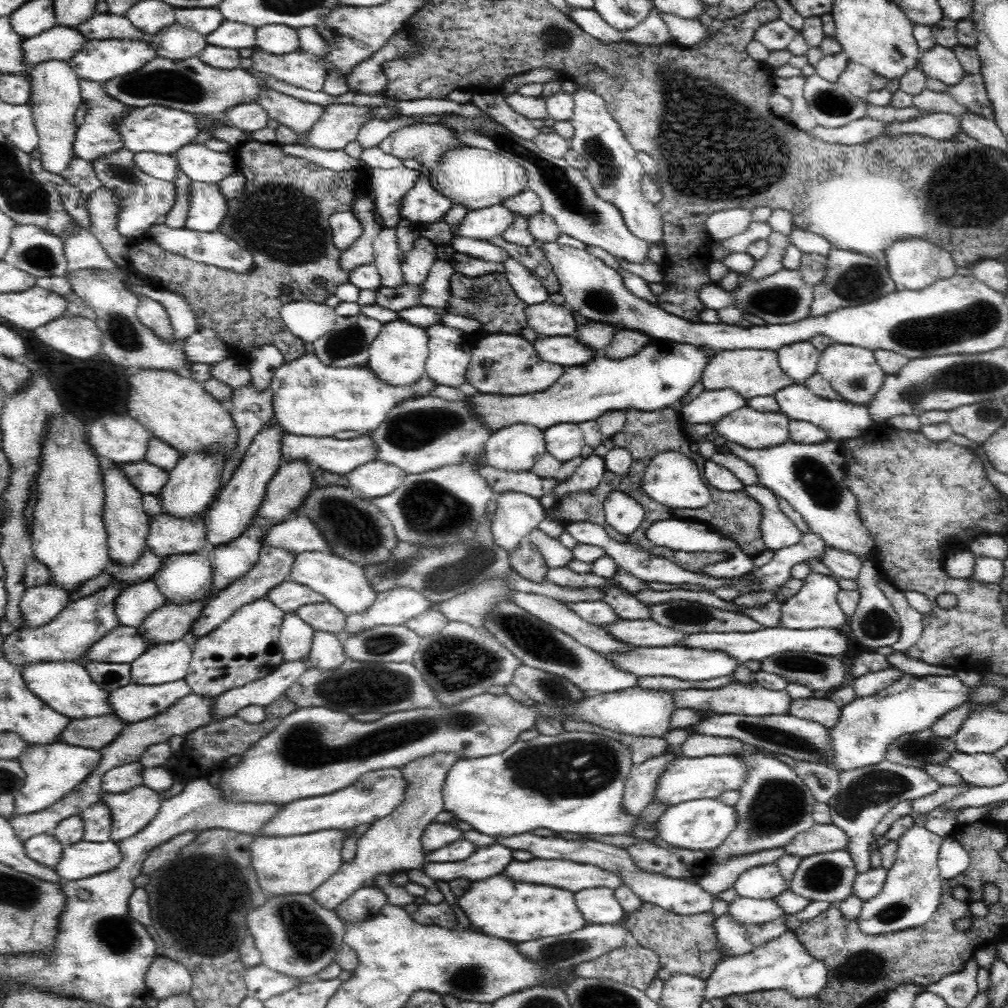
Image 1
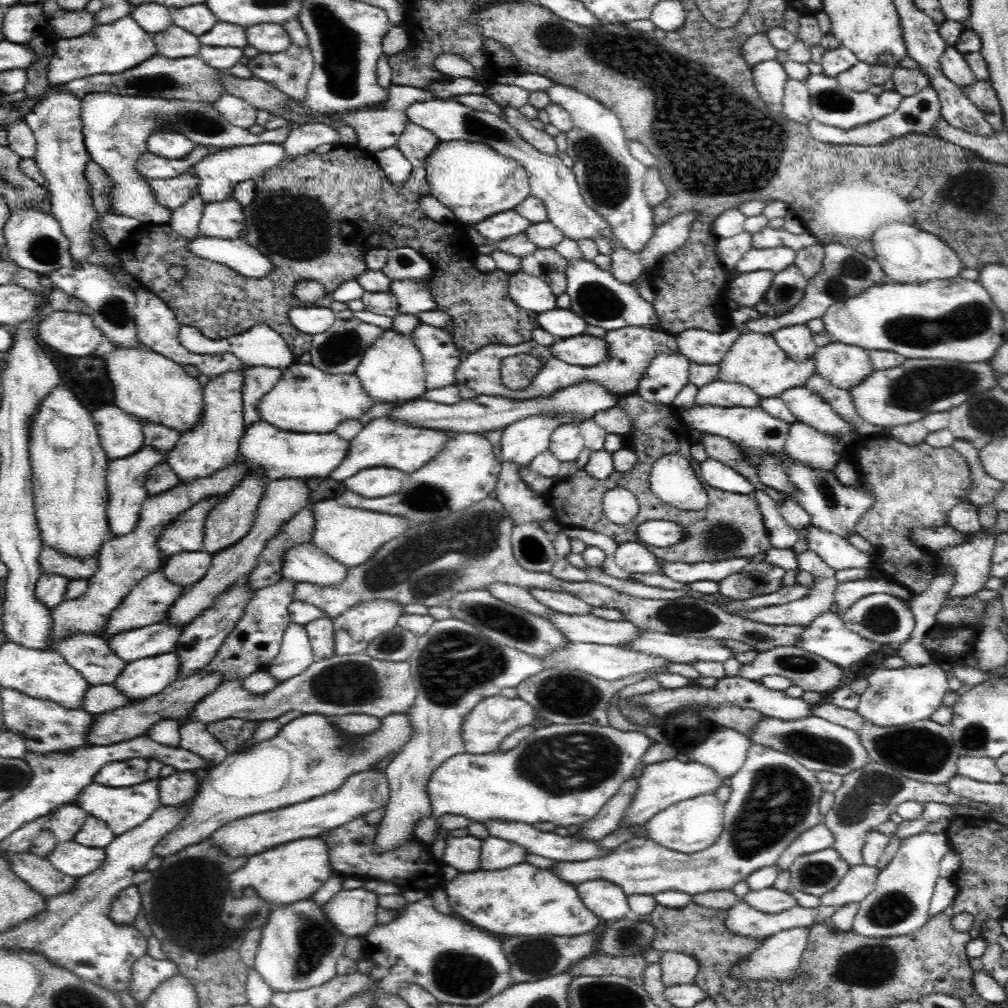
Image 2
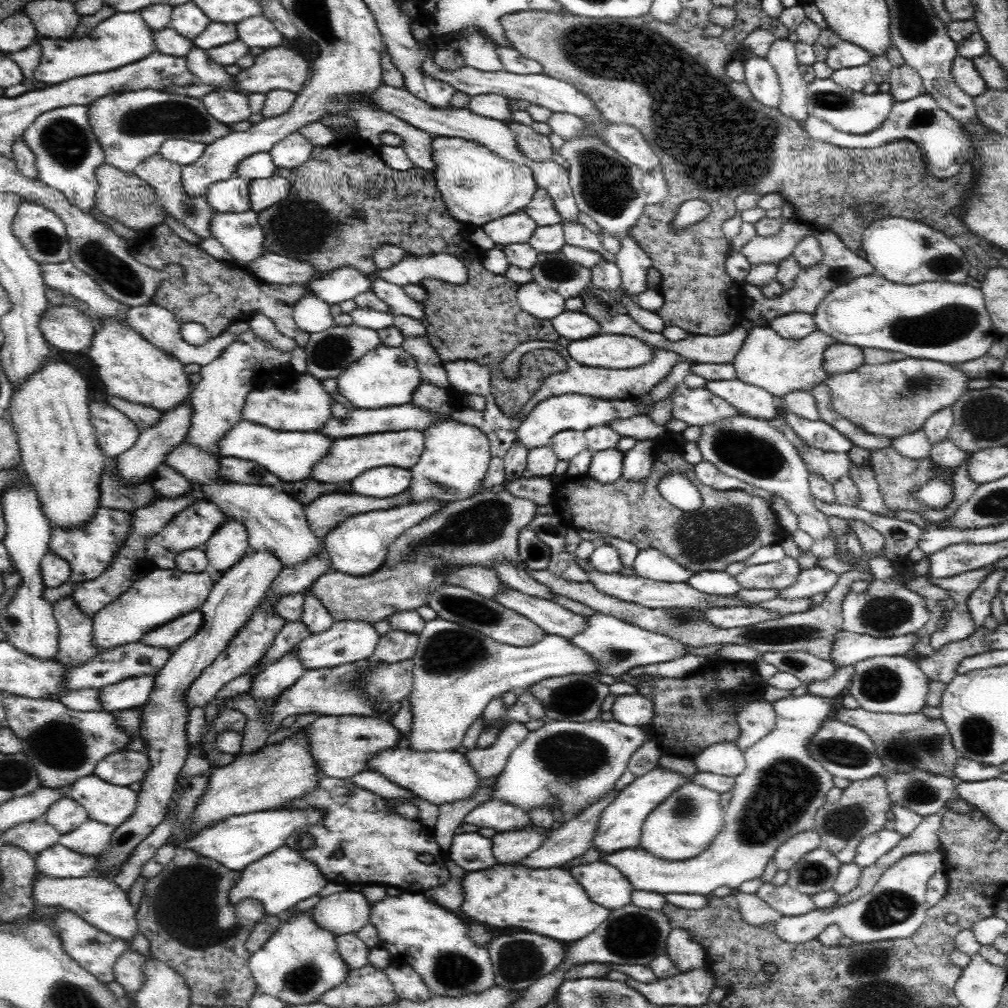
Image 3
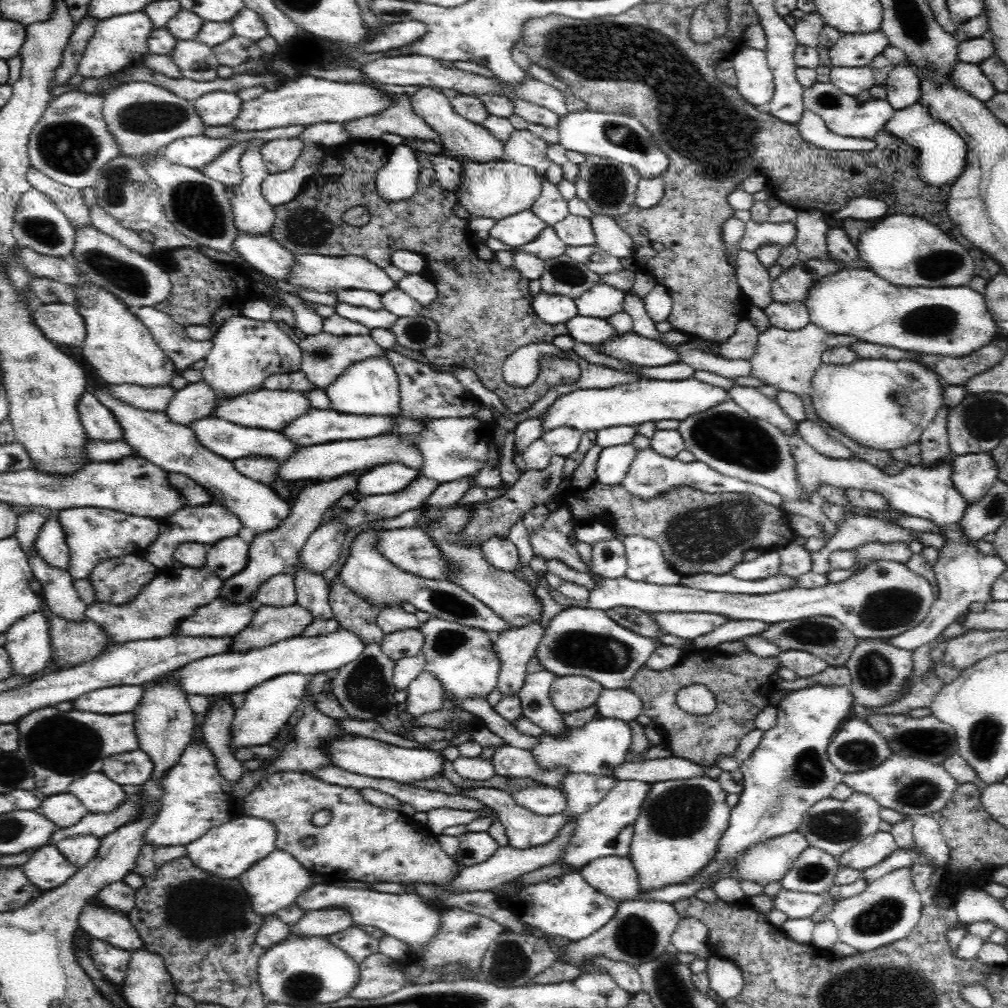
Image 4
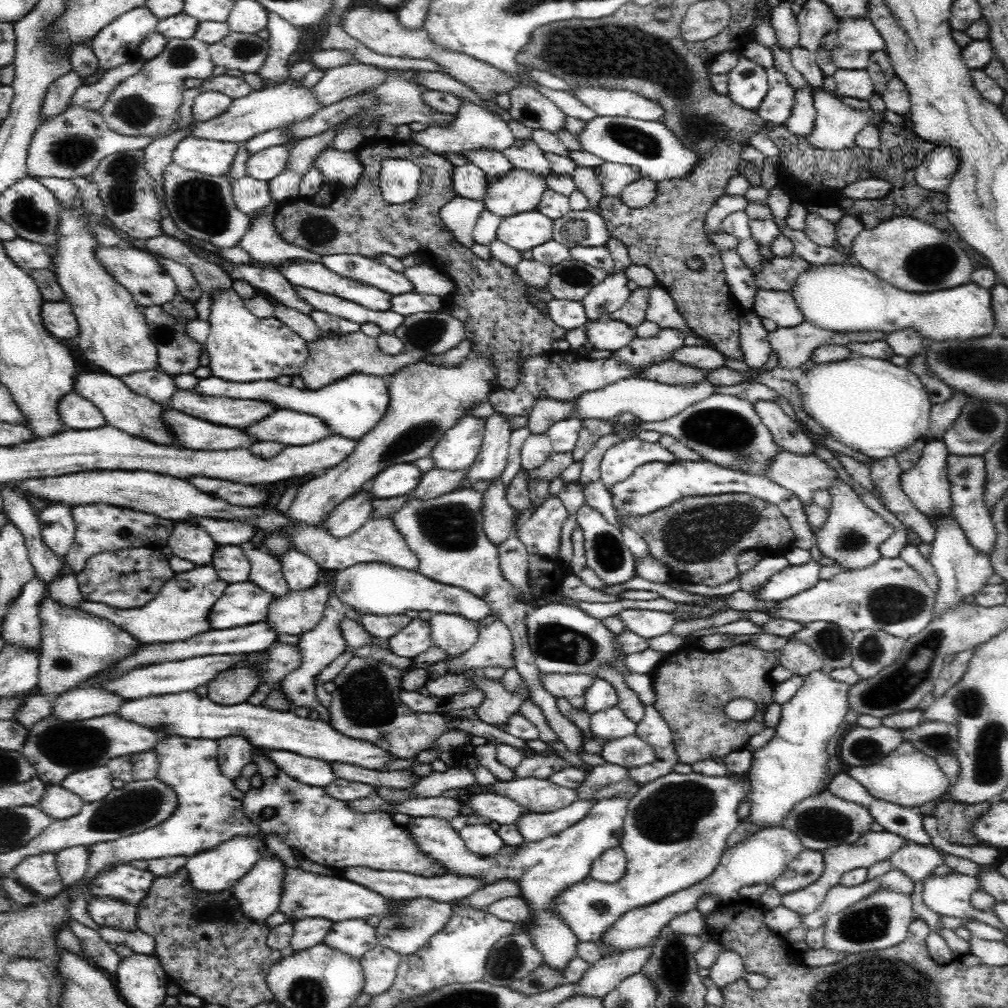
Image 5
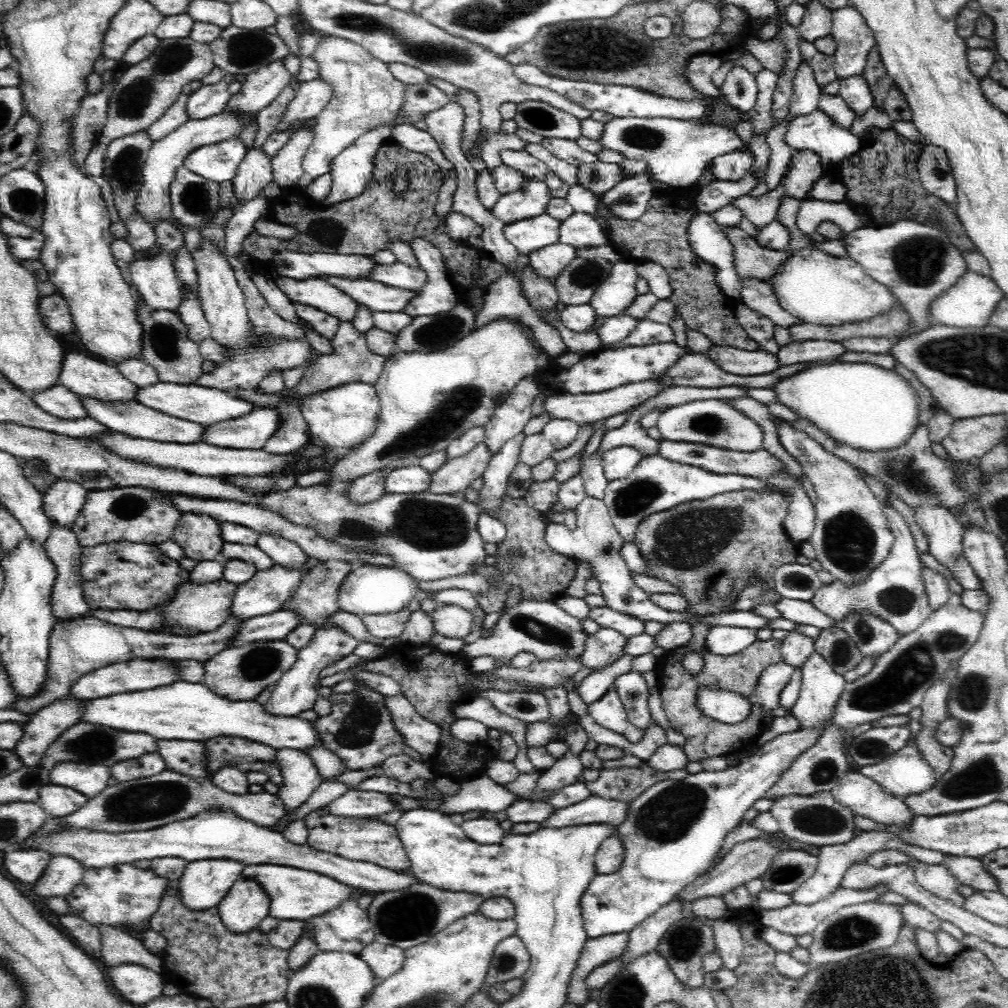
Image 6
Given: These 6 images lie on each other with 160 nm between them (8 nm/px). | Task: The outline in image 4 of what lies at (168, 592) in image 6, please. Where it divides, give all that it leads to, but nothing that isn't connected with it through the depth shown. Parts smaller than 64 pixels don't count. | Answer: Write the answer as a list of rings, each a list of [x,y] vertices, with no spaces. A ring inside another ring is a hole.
[[[129,554],[102,561],[88,579],[95,588],[97,602],[118,606],[132,600],[160,571],[140,554]]]

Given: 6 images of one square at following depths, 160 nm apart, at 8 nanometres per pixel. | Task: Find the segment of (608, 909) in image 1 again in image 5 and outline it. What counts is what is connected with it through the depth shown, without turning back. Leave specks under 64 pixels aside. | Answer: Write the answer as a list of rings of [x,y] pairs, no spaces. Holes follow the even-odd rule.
[[[621,847],[606,850],[590,866],[588,876],[594,880],[614,884],[621,880],[627,869],[627,859]]]

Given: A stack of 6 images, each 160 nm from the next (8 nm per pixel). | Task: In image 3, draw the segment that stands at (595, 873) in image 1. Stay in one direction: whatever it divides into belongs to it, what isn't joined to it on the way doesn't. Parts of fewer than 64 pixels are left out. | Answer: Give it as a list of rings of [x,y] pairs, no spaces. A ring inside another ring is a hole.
[[[808,693],[802,696],[790,695],[770,703],[775,713],[774,731],[744,751],[746,769],[739,776],[734,777],[734,786],[730,789],[731,798],[724,810],[723,829],[714,837],[706,850],[690,859],[668,861],[638,846],[604,855],[600,862],[620,871],[630,881],[632,890],[644,890],[663,895],[676,893],[711,896],[712,892],[720,886],[728,886],[736,890],[743,882],[760,878],[766,866],[773,862],[781,844],[796,833],[812,830],[818,809],[825,804],[825,797],[834,787],[831,774],[809,756],[807,747],[823,720],[831,718],[834,700]]]

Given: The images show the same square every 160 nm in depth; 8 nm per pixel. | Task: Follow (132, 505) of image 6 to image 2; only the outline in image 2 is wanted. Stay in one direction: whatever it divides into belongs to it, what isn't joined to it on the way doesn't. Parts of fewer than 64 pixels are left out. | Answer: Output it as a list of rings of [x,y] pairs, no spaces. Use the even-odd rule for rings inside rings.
[[[43,547],[40,551],[38,563],[40,563],[40,576],[60,575],[72,580],[78,578],[89,579],[98,568],[97,557],[74,559],[46,547]]]

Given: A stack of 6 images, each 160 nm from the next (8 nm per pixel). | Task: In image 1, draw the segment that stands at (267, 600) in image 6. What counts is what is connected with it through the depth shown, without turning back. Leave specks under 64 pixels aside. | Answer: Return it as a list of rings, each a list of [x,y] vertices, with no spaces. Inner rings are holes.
[[[122,626],[111,630],[106,636],[99,638],[84,654],[76,660],[76,664],[86,666],[93,662],[128,663],[134,662],[142,652],[146,652],[146,641],[140,637],[136,627]]]

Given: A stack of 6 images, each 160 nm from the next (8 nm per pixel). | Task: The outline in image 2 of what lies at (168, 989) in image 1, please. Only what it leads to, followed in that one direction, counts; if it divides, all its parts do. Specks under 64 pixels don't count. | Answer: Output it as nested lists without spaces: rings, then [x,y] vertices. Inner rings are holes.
[[[146,953],[133,964],[130,994],[136,1001],[145,1001],[154,990],[158,990],[161,982],[178,975],[178,967],[168,958],[155,959]]]

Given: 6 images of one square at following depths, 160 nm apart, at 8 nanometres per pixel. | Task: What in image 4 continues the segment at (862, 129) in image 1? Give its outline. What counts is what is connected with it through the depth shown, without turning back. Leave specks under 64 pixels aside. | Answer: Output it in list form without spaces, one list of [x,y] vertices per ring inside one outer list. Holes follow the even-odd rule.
[[[918,103],[894,111],[884,125],[884,131],[901,138],[918,151],[920,178],[930,186],[953,185],[966,168],[966,141],[948,124],[934,118],[929,110]],[[810,110],[803,112],[802,118],[796,125],[804,140],[824,150],[864,152],[876,146],[875,139],[848,138],[834,134],[822,117]]]

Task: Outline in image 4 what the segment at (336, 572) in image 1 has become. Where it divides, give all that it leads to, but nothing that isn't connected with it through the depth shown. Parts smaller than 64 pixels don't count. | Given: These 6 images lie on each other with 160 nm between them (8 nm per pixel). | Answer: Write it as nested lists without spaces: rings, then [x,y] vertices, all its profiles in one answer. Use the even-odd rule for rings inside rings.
[[[98,382],[98,386],[91,385],[90,392],[93,392],[96,398],[113,412],[125,434],[124,440],[130,445],[134,454],[145,458],[167,473],[183,474],[194,479],[200,488],[206,489],[210,493],[214,503],[222,505],[231,514],[234,514],[240,520],[243,528],[250,528],[254,537],[277,529],[290,518],[290,502],[280,497],[271,485],[256,482],[254,479],[240,474],[234,467],[233,461],[226,460],[202,446],[191,427],[170,423],[170,419],[166,419],[164,411],[146,412],[120,403],[108,393],[105,385],[100,382]]]

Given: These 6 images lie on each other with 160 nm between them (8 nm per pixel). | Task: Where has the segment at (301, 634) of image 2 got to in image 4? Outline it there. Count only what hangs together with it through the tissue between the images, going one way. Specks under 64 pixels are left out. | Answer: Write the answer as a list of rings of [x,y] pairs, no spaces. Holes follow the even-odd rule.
[[[286,672],[244,692],[244,704],[235,710],[232,722],[232,752],[242,746],[265,746],[288,726],[288,719],[300,707],[310,677]]]

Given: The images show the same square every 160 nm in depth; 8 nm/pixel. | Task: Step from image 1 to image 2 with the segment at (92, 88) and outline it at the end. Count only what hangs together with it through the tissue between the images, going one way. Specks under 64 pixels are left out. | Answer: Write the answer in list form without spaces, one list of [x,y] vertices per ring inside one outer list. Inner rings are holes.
[[[90,92],[90,94],[84,94],[81,101],[81,121],[82,121],[82,134],[84,135],[84,147],[86,147],[86,153],[90,155],[90,160],[98,164],[98,166],[102,167],[105,175],[112,182],[112,192],[110,192],[110,207],[112,207],[112,212],[109,213],[109,216],[118,216],[118,217],[130,217],[136,218],[142,223],[160,223],[166,225],[168,220],[170,220],[170,212],[172,209],[168,209],[166,207],[162,207],[162,205],[156,203],[156,199],[154,199],[154,193],[152,193],[152,189],[146,185],[146,179],[142,177],[142,175],[136,170],[134,164],[136,164],[136,160],[146,152],[146,138],[148,138],[148,134],[152,132],[152,130],[177,130],[180,134],[185,134],[187,137],[196,143],[196,144],[204,144],[204,146],[209,146],[210,148],[218,148],[224,149],[228,147],[239,147],[239,146],[254,146],[261,142],[272,142],[272,143],[282,143],[286,140],[288,133],[287,127],[276,128],[276,130],[265,130],[260,134],[252,134],[249,132],[247,128],[240,128],[240,126],[234,126],[230,123],[226,122],[226,120],[221,116],[220,113],[213,106],[206,106],[206,104],[196,104],[196,102],[177,102],[176,100],[167,101],[166,99],[159,98],[150,98],[150,97],[129,97],[126,95],[117,95],[112,93],[96,93]]]

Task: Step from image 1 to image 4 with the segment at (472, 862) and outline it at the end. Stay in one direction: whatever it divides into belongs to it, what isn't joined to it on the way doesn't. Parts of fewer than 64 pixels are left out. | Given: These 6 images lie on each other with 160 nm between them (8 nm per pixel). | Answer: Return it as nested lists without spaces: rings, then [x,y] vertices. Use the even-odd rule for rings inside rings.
[[[440,778],[440,780],[428,780],[428,782],[420,782],[420,784],[413,784],[414,787],[424,788],[427,790],[434,790],[435,792],[444,792],[451,796],[462,796],[463,798],[476,799],[484,806],[497,810],[497,820],[499,820],[505,827],[505,834],[508,838],[506,846],[510,846],[515,850],[526,850],[534,848],[539,845],[550,842],[556,836],[556,833],[566,822],[570,822],[571,818],[564,813],[557,815],[541,817],[530,812],[530,810],[520,806],[512,796],[502,792],[502,790],[495,790],[494,788],[474,788],[474,789],[460,789],[447,778]]]

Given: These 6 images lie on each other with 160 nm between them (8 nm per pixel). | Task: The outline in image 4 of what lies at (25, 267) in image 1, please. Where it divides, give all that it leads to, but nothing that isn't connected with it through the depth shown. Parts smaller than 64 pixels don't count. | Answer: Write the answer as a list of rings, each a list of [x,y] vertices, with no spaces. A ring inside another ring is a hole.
[[[30,189],[22,195],[14,215],[13,234],[18,246],[43,256],[64,258],[71,255],[75,246],[75,232],[68,217],[46,194]]]

